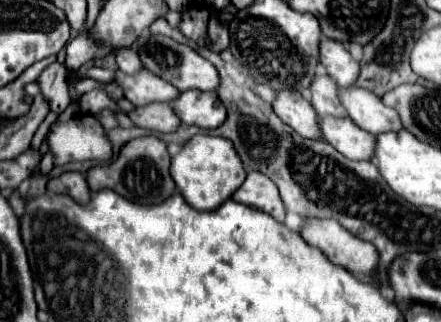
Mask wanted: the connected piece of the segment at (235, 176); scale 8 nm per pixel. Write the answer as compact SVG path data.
M198 133L186 145L172 157L170 163L170 177L176 183L176 189L180 195L184 195L186 203L200 209L200 211L212 211L220 203L224 203L240 183L244 183L244 167L240 163L240 157L236 155L232 141L216 135L204 135Z

